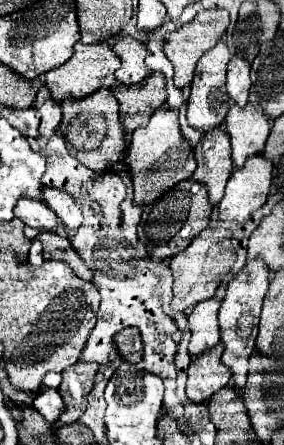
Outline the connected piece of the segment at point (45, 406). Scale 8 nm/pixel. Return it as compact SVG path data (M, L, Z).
M49 390L45 394L37 396L37 404L35 410L47 420L47 422L57 422L57 414L63 414L65 406L63 406L63 398L57 390Z

